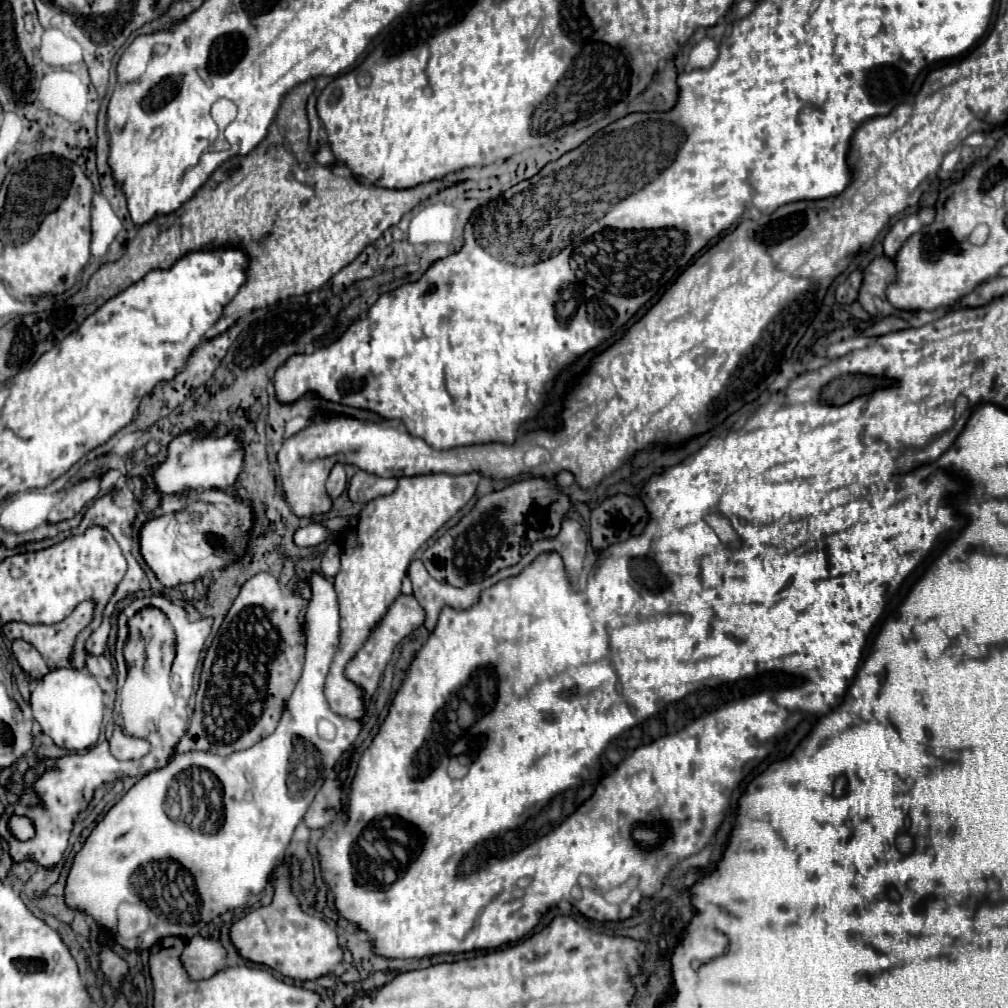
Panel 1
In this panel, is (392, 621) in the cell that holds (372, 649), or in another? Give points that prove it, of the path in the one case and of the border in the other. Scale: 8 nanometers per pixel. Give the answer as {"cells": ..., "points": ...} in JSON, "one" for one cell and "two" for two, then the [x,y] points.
{"cells":"one","points":[[384,626]]}

